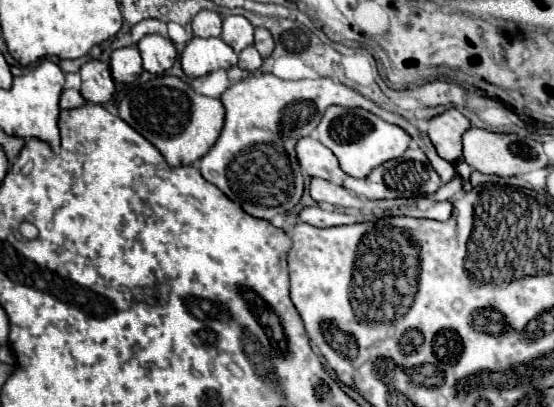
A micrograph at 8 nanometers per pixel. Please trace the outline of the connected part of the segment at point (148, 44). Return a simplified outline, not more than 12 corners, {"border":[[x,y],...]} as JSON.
{"border":[[142,37],[142,67],[162,75],[176,59],[168,37]]}

